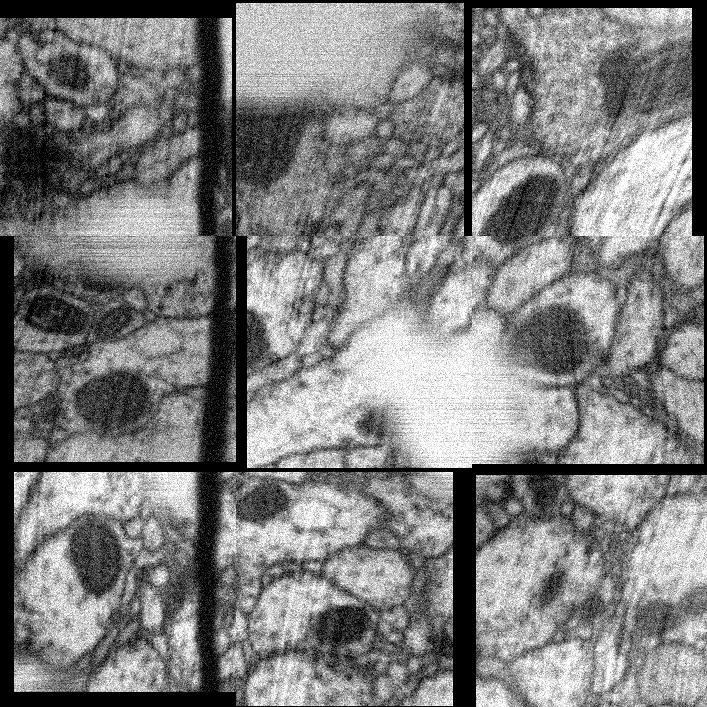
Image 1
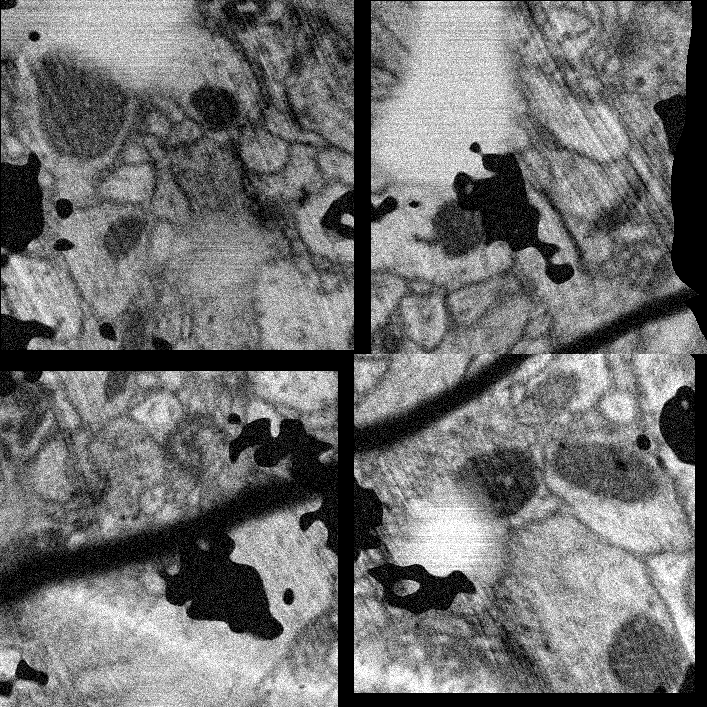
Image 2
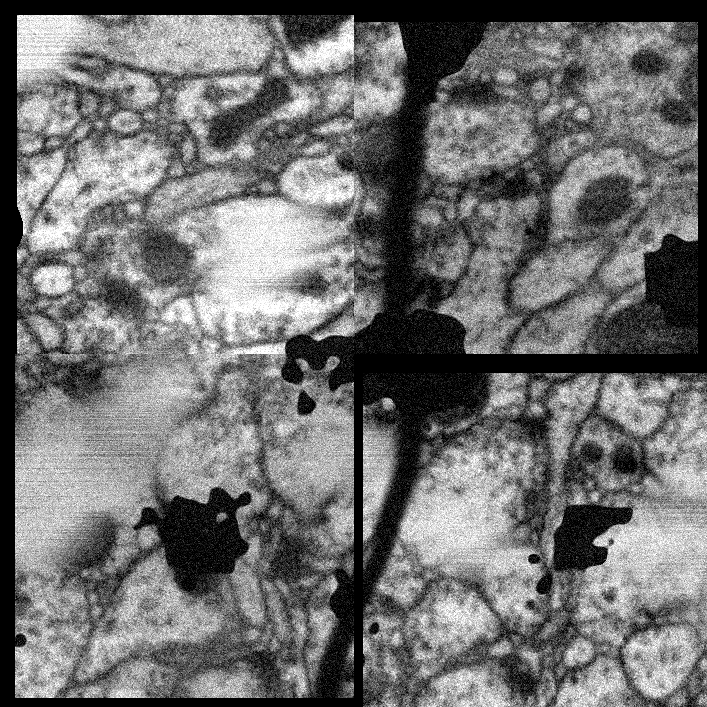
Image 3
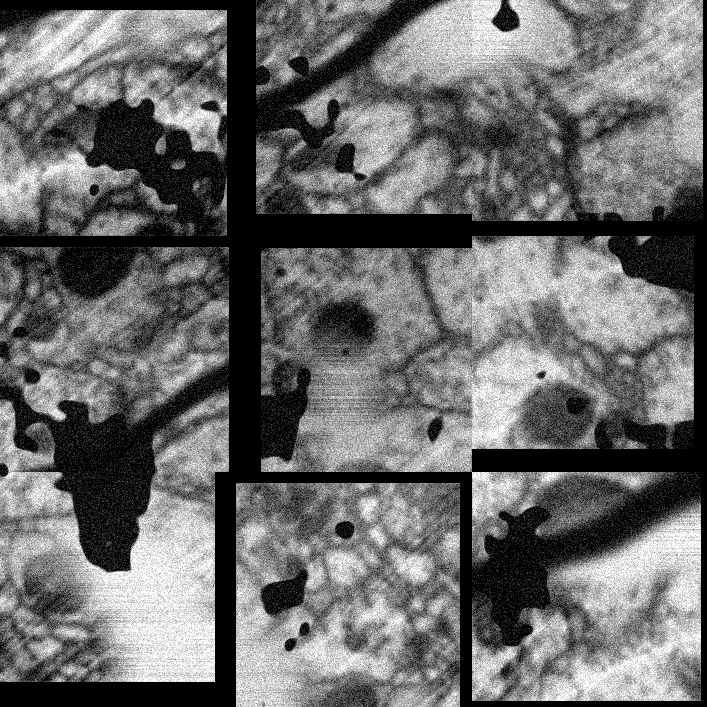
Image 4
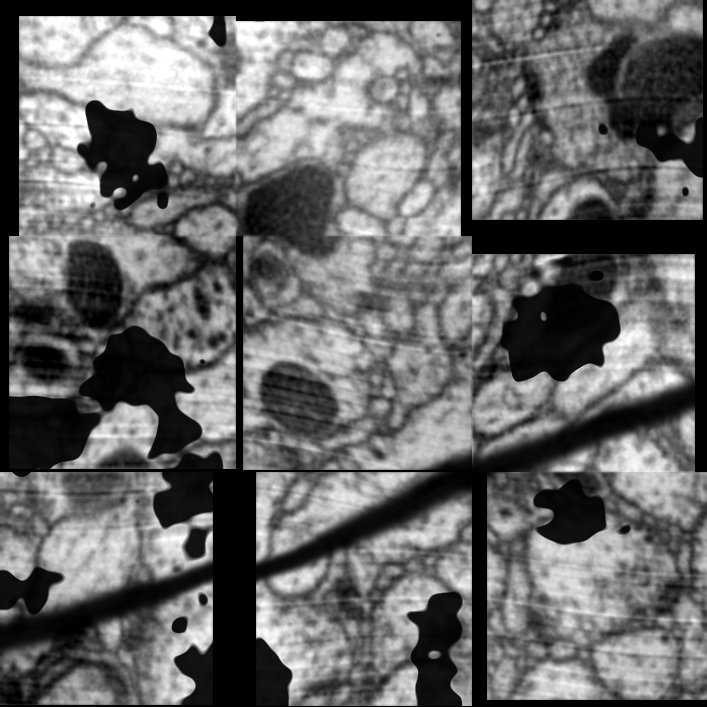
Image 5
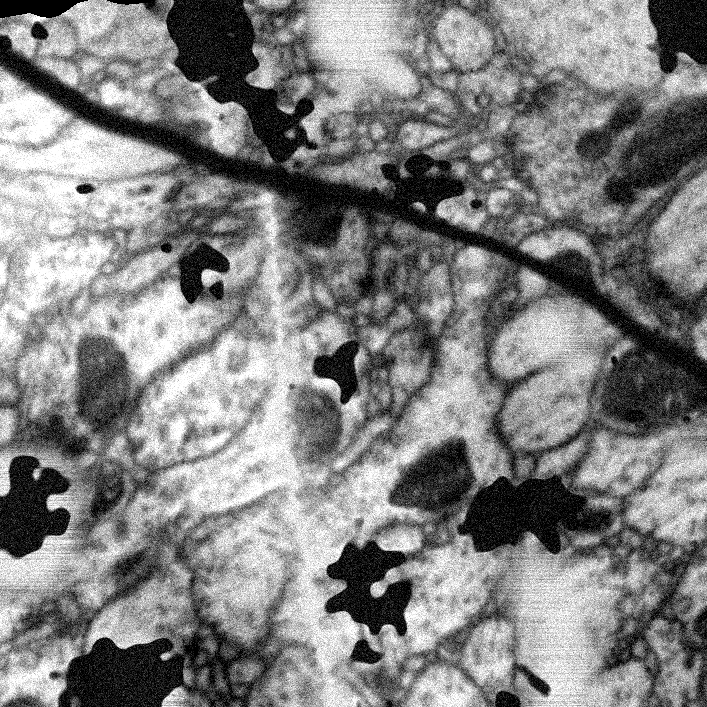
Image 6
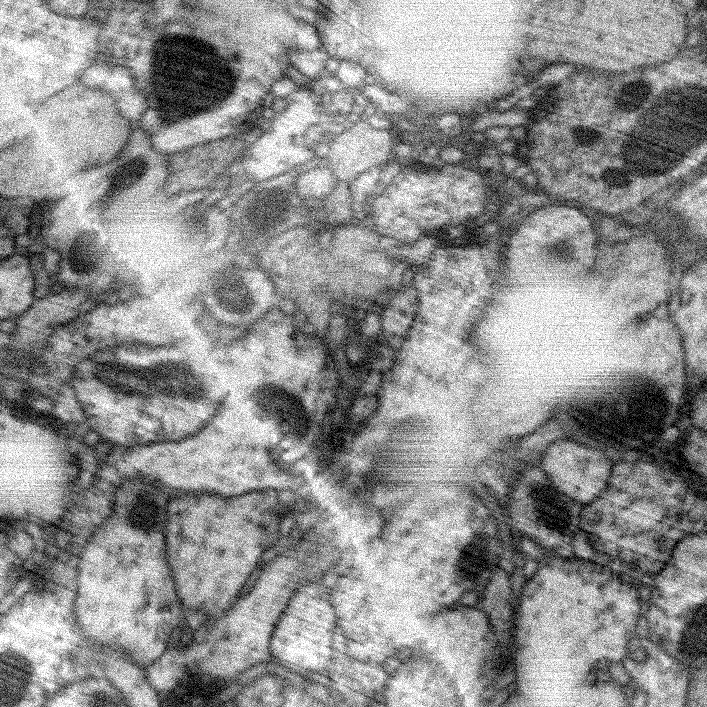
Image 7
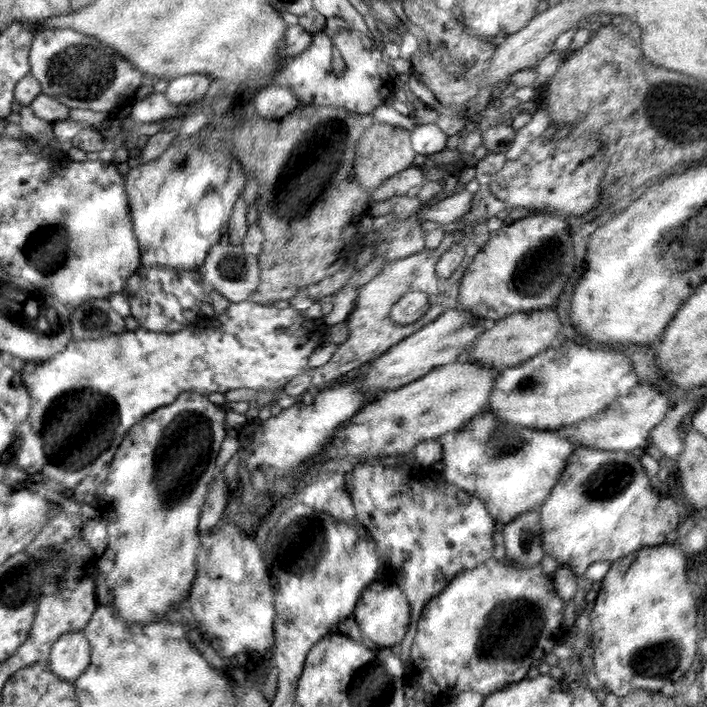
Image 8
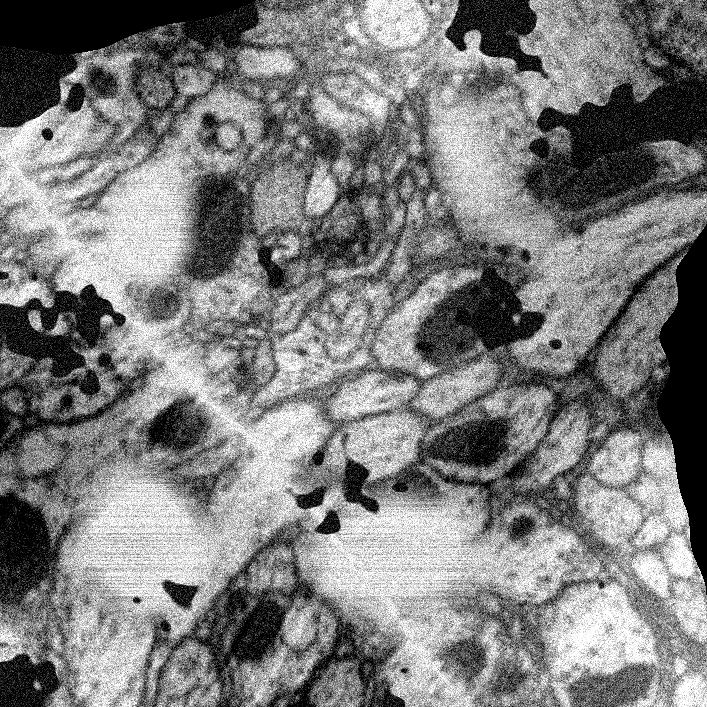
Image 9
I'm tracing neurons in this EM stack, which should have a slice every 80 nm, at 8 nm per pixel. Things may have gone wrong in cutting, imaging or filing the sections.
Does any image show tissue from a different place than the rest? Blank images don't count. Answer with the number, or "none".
2

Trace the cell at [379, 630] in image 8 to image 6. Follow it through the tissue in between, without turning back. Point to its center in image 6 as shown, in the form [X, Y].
[489, 652]

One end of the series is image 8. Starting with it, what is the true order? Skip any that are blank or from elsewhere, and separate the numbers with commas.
8, 4, 9, 1, 5, 6, 3, 7

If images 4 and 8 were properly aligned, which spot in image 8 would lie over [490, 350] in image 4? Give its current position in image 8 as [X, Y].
[469, 569]

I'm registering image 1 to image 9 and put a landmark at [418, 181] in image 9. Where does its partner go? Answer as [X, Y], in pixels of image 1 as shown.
[507, 80]

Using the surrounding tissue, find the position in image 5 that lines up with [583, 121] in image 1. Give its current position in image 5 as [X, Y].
[597, 140]

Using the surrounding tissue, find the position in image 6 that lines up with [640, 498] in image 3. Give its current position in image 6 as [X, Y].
[613, 546]

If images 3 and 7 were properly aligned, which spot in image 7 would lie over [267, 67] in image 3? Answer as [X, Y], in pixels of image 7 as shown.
[126, 158]

